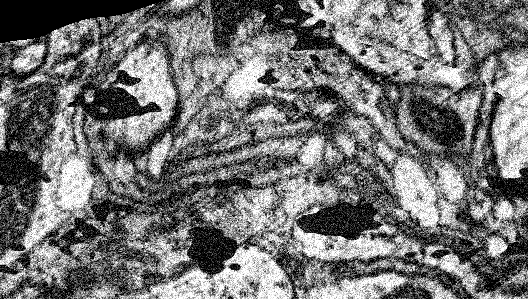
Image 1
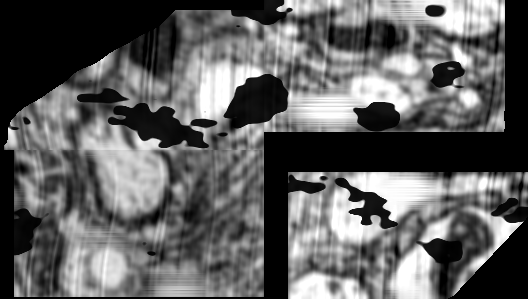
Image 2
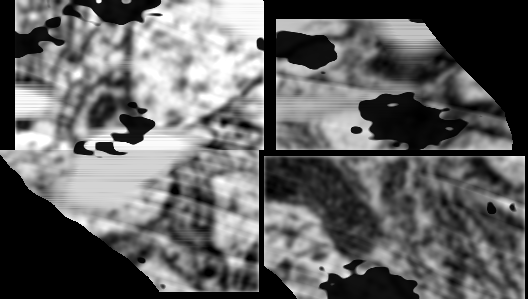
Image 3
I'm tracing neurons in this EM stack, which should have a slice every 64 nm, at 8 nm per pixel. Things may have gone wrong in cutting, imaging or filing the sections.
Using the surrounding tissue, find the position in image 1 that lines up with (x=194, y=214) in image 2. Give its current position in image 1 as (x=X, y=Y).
(x=164, y=169)

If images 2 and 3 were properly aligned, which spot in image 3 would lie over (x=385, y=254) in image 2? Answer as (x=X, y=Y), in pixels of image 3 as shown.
(x=183, y=227)

